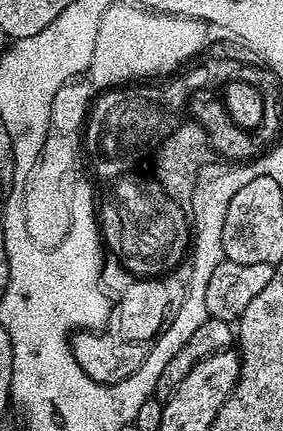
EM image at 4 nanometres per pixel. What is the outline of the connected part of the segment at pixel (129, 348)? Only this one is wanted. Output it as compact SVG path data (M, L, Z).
M105 265L103 285L113 295L120 294L120 299L115 299L107 326L99 332L77 333L71 339L74 360L82 368L82 372L90 376L90 380L107 384L128 378L138 368L138 364L142 364L142 360L150 356L160 331L174 320L174 316L178 316L178 308L182 308L186 289L184 290L180 273L179 269L172 270L163 275L162 280L159 277L141 278L115 265Z

